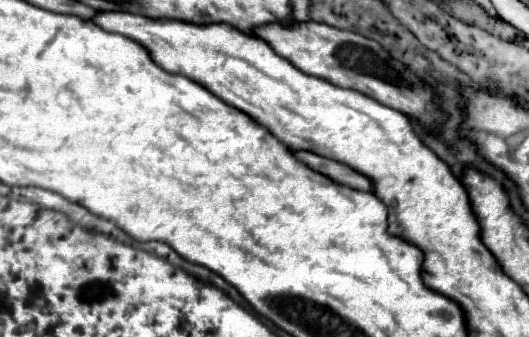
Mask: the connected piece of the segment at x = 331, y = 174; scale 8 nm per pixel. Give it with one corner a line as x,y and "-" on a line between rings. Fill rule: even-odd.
295,152
295,156
305,162
309,168
325,174
327,178
343,184
343,186
349,186
349,188
355,188
355,190
365,190
365,192
373,192
375,186
371,182
371,178
363,176
361,172
349,168
347,164
341,164
341,162
335,162
331,158
323,158
319,154
313,154
313,152

